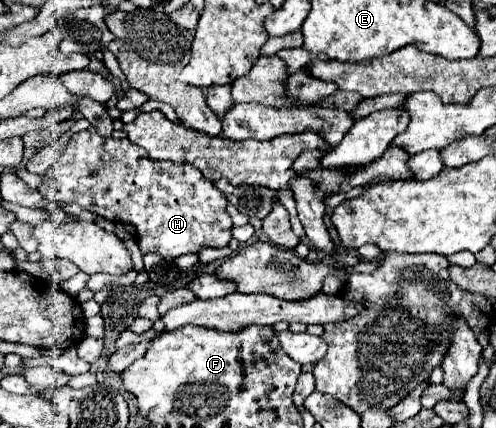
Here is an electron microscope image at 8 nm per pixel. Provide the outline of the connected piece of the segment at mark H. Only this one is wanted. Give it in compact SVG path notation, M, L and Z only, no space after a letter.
M93 126L69 138L57 162L43 176L43 184L39 192L51 202L59 202L59 204L75 202L83 210L103 216L109 222L133 224L137 228L137 244L141 252L143 254L155 252L155 254L161 254L165 260L167 258L171 260L189 252L199 252L201 248L207 248L207 246L223 248L231 240L233 222L225 210L227 196L219 192L211 180L203 178L203 174L199 174L195 166L191 166L189 162L175 164L171 160L155 162L147 158L143 148L135 146L127 138L125 140L117 140L113 136L103 138L97 134Z

